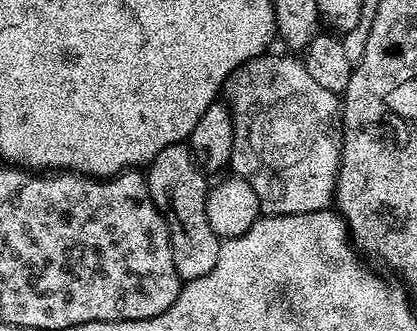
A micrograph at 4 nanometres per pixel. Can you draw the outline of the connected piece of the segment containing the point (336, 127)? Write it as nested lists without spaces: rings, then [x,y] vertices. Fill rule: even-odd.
[[[273,55],[256,56],[254,60],[248,60],[242,68],[236,68],[227,81],[227,96],[229,92],[227,103],[230,112],[233,113],[233,129],[235,130],[231,168],[238,177],[246,177],[251,181],[261,201],[261,212],[264,215],[286,216],[287,214],[299,214],[300,212],[318,212],[320,208],[329,208],[335,200],[337,171],[341,165],[341,109],[343,104],[338,93],[326,90],[323,86],[318,86],[315,78],[311,78],[311,74],[307,74],[305,65],[300,59],[292,60],[289,56]]]

